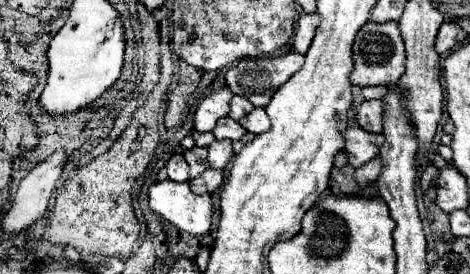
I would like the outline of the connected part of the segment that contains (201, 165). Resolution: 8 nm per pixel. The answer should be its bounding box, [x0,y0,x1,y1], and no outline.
[183,146,209,178]

